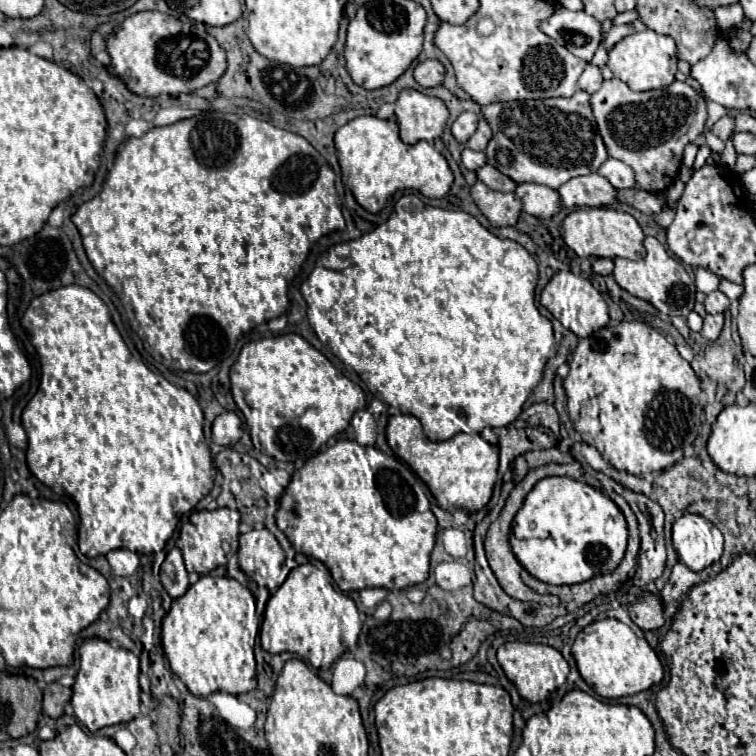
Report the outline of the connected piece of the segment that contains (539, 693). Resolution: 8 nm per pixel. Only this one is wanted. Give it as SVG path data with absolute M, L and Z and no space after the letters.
M523 641L505 643L497 651L497 659L509 681L517 687L519 695L531 703L547 699L555 689L559 689L565 683L569 675L569 665L563 659L563 655L557 649L541 643L523 643Z

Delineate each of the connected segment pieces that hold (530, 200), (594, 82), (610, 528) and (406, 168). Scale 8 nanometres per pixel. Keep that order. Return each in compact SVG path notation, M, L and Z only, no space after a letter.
M521 183L517 185L515 195L523 201L523 211L539 219L551 219L561 209L559 193L551 187L543 187L537 183Z
M587 65L585 71L583 71L583 75L579 77L577 85L579 85L579 89L583 89L583 91L587 91L587 93L595 93L595 91L599 91L599 87L603 85L603 77L601 77L599 67L595 67L595 65Z
M545 477L531 489L531 493L525 497L523 507L515 515L509 543L517 561L539 581L549 585L575 585L593 579L595 575L611 573L623 561L627 537L629 529L623 513L599 489L593 489L591 485L579 483L569 477Z
M363 115L363 117L355 117L353 121L349 121L347 125L343 125L341 129L337 129L335 133L335 147L337 147L337 157L339 157L339 165L341 165L341 173L343 173L343 181L347 183L347 187L353 191L357 203L367 209L369 213L379 213L385 207L385 201L389 195L393 195L395 191L403 191L403 189L415 189L425 197L445 197L453 185L453 173L445 161L445 157L427 141L419 141L415 145L407 145L401 141L399 137L399 125L395 121L385 121L379 119L375 115Z

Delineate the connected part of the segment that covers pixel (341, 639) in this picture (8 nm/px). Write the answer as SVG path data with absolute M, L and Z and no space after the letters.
M307 563L295 567L267 601L259 639L269 653L297 653L317 669L329 669L345 649L357 643L361 629L361 617L353 599L337 591L323 571Z

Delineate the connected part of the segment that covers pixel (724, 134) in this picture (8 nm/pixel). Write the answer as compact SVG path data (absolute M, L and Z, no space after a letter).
M725 115L725 117L721 117L715 125L713 125L713 135L717 135L721 141L727 141L727 139L731 139L731 135L735 133L735 119L733 117L729 117L729 115Z

